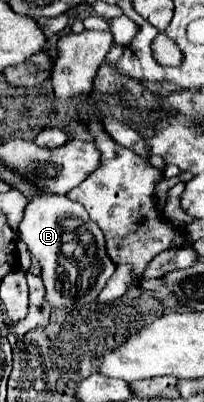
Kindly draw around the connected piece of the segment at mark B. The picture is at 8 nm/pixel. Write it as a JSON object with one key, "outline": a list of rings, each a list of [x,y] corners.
{"outline":[[[41,194],[33,198],[19,224],[19,238],[41,264],[45,300],[53,310],[71,310],[93,302],[115,272],[115,266],[105,252],[101,230],[89,220],[85,208],[67,196]]]}

